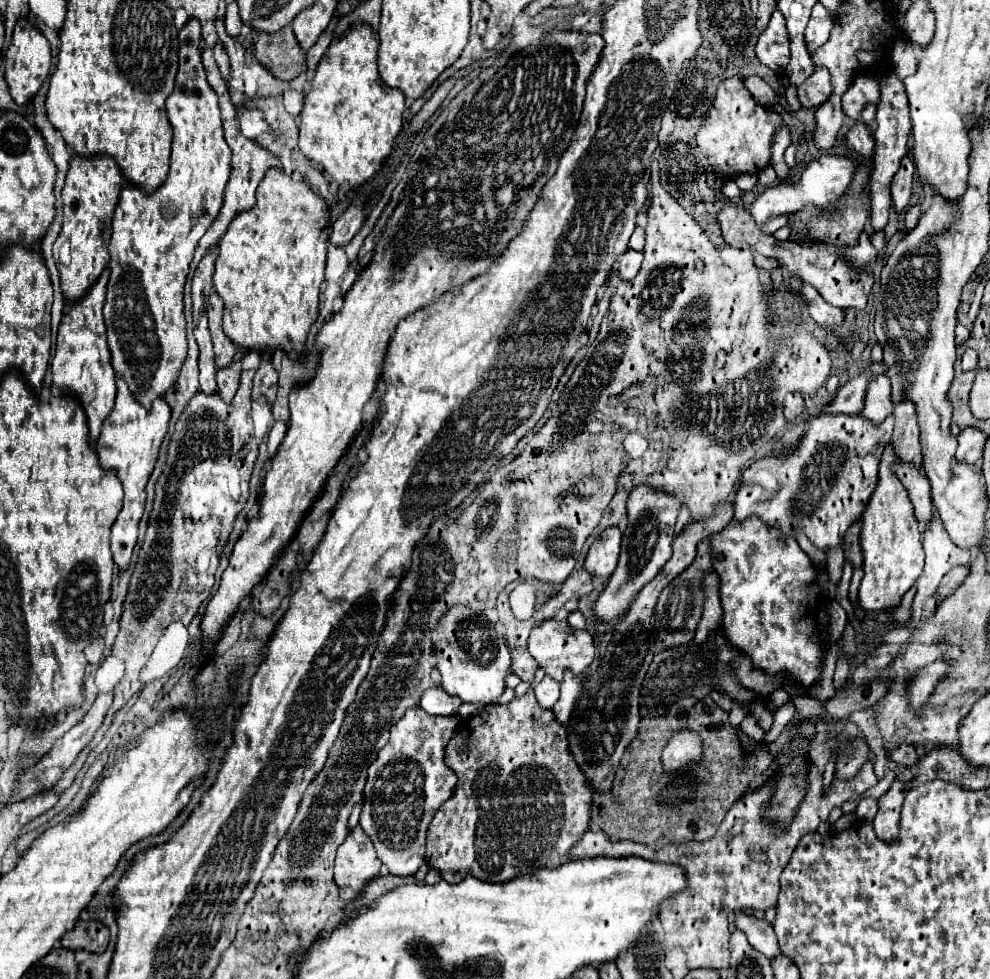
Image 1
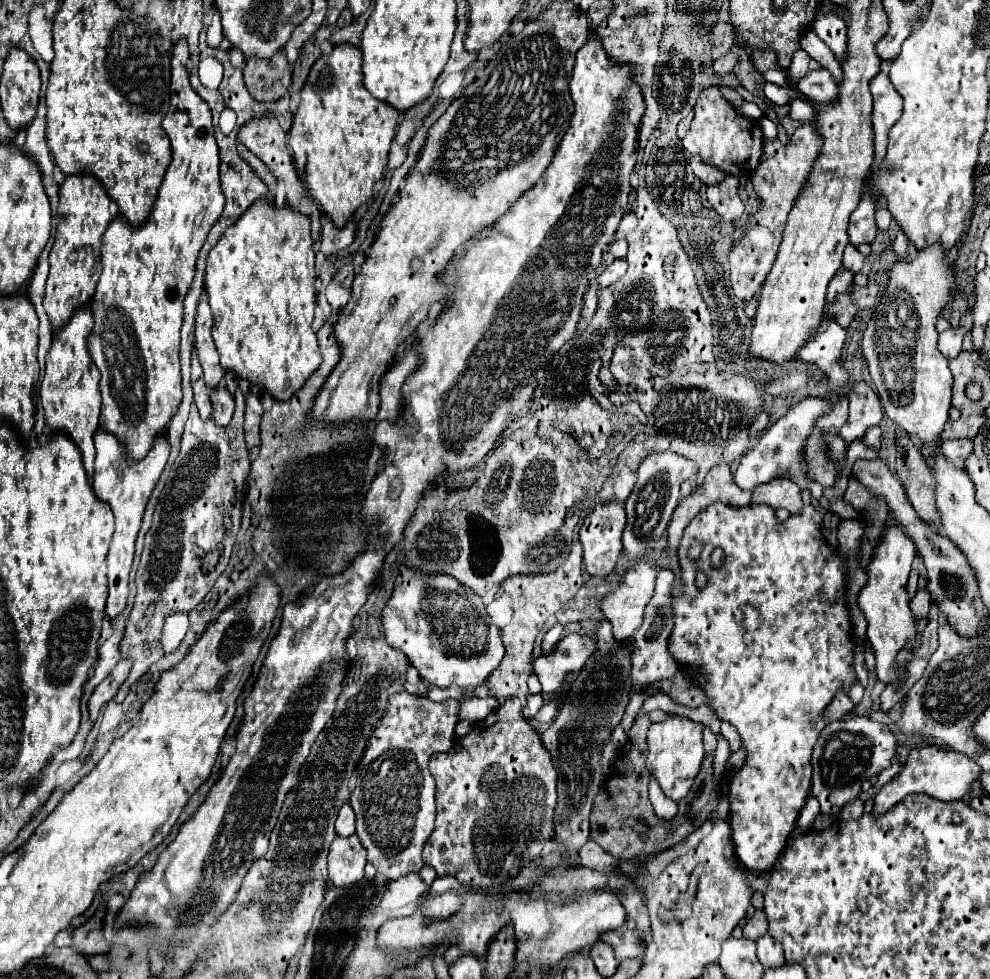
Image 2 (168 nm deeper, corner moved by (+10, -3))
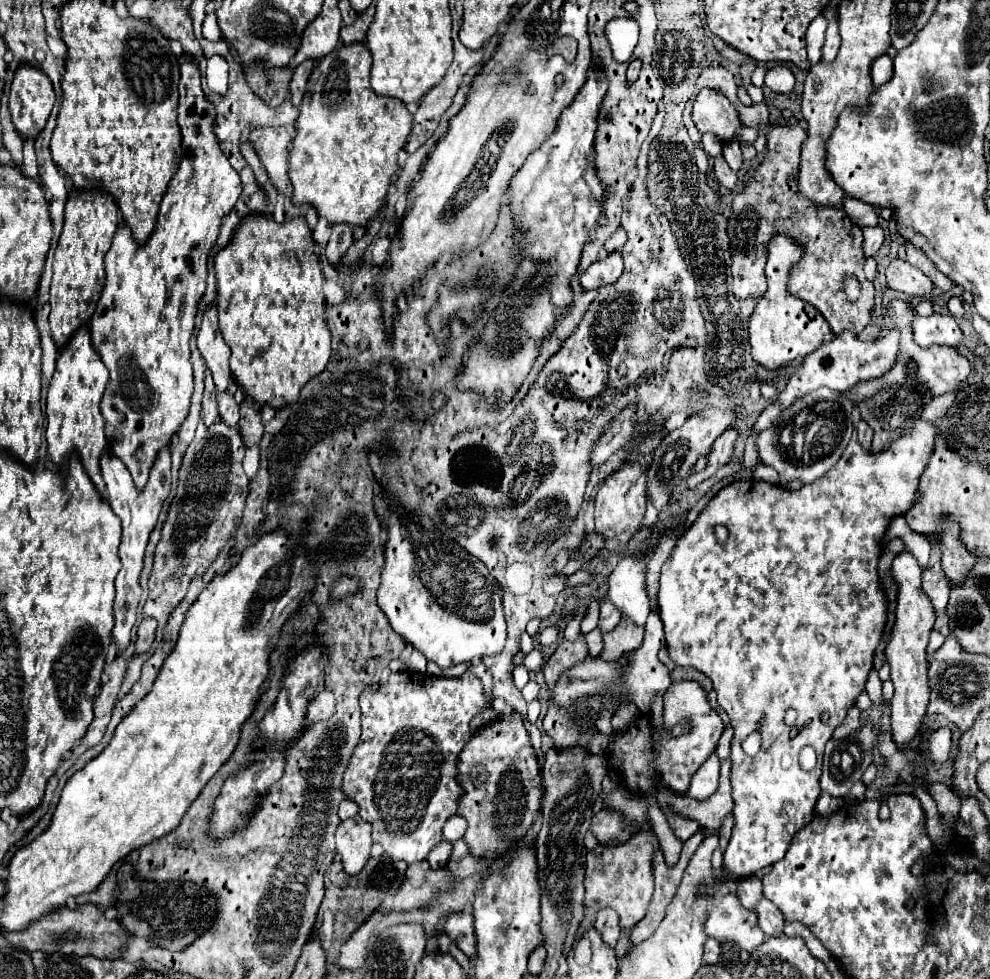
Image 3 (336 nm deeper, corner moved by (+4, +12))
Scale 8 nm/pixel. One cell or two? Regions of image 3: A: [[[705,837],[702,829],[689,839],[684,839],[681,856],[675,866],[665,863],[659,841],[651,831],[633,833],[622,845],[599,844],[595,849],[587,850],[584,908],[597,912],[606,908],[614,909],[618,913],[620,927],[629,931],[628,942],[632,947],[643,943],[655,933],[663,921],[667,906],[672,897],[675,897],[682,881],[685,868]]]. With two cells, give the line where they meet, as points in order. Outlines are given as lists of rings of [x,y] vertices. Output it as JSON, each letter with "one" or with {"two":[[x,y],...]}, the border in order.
{"A":{"two":[[659,850],[653,855],[653,891],[646,913],[629,931]]}}

